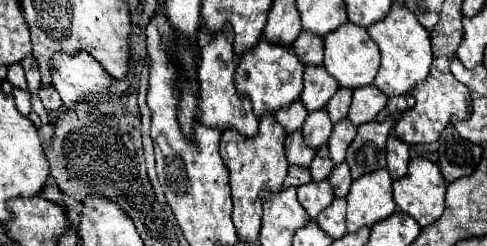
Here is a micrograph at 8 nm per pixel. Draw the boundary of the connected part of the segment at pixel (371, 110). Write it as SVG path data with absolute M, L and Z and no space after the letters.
M373 84L367 86L367 88L353 90L353 102L351 102L351 108L349 108L349 120L355 126L361 126L365 122L375 120L375 116L385 108L387 100L389 98L379 88L375 88Z

